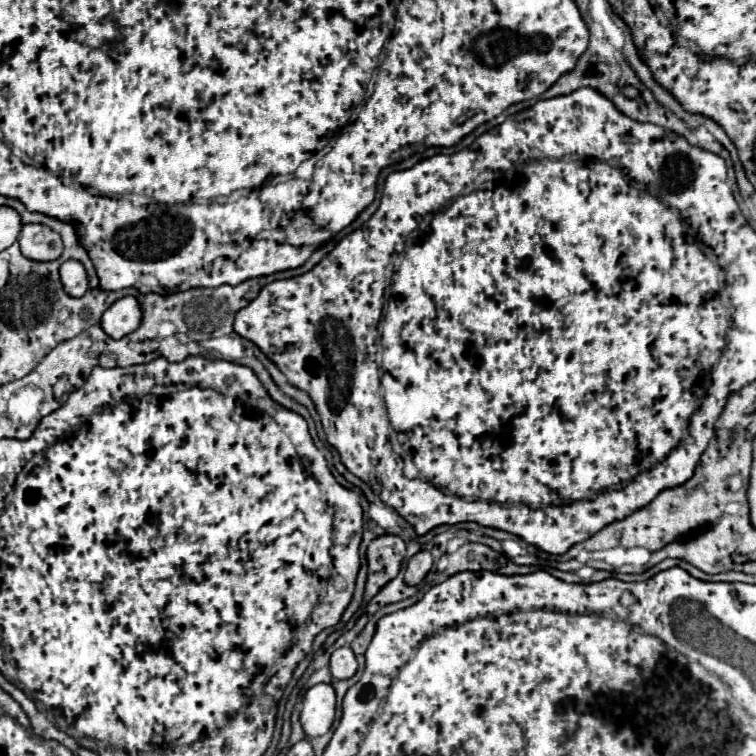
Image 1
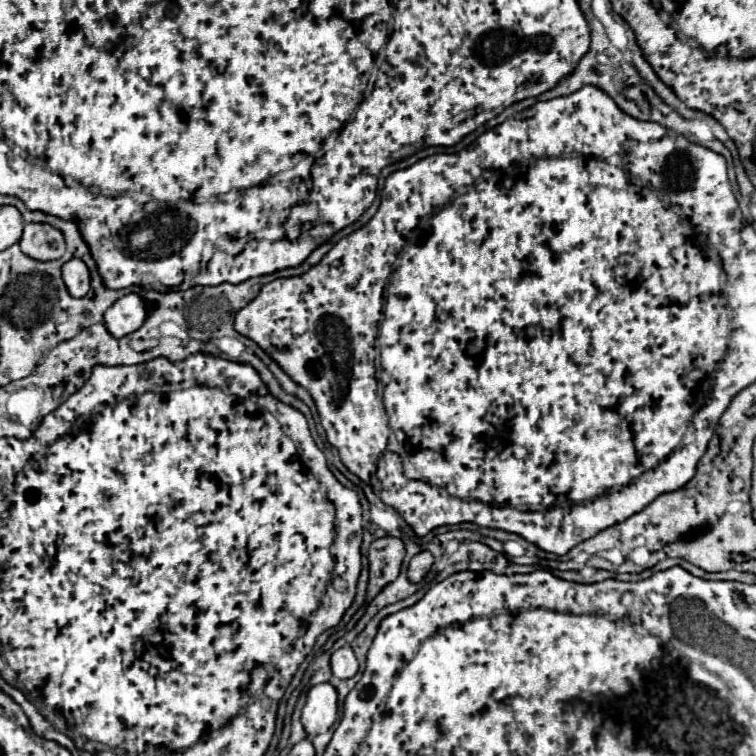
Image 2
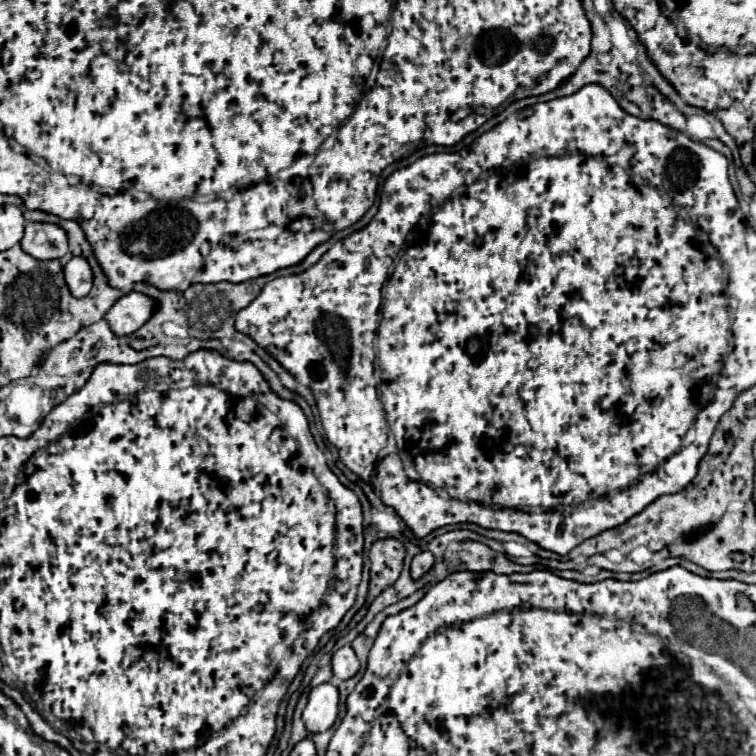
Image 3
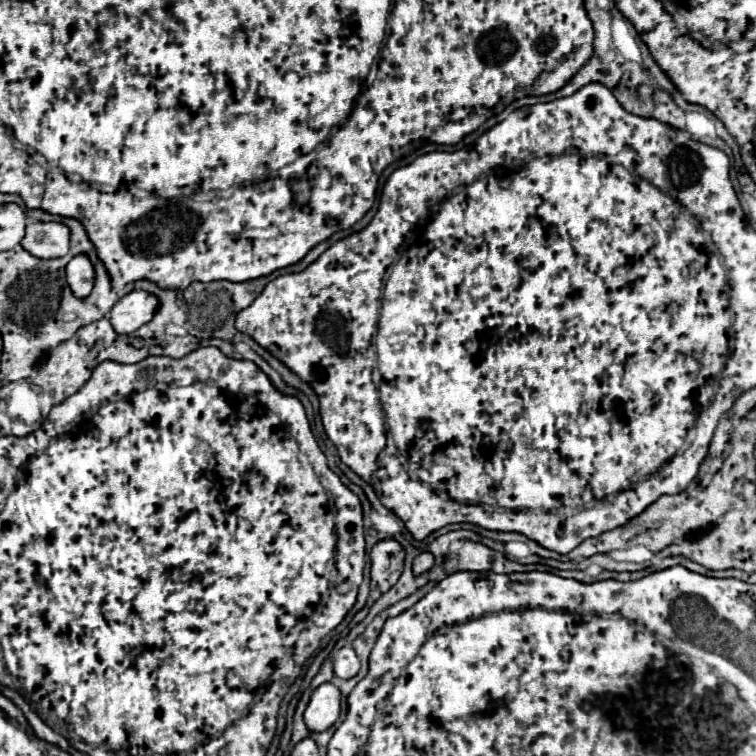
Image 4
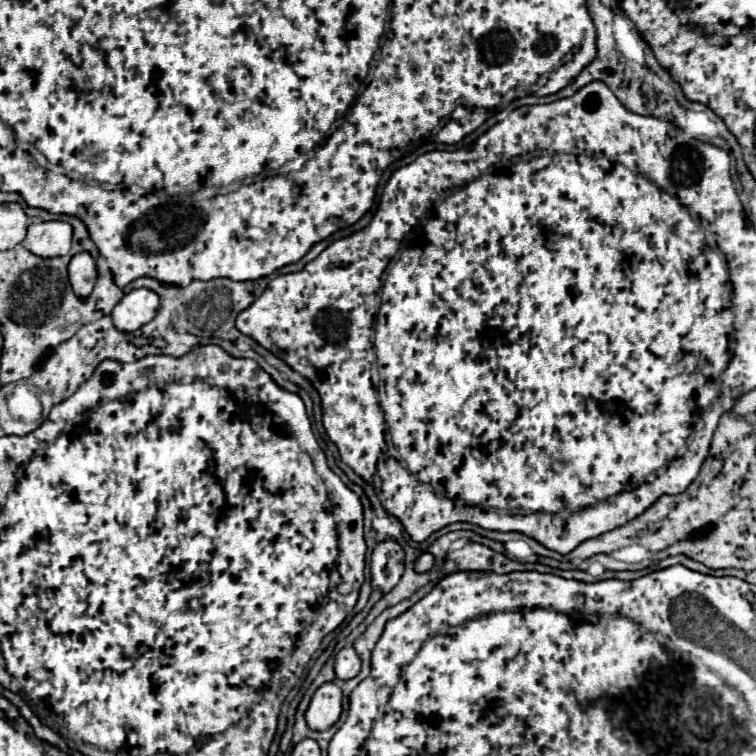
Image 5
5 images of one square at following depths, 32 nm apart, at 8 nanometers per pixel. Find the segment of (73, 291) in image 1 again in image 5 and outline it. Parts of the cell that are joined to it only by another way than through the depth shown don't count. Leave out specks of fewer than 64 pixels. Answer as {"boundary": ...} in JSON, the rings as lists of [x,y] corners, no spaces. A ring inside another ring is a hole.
{"boundary":[[[88,252],[76,254],[68,264],[68,280],[74,288],[74,294],[86,298],[96,282],[96,264]]]}

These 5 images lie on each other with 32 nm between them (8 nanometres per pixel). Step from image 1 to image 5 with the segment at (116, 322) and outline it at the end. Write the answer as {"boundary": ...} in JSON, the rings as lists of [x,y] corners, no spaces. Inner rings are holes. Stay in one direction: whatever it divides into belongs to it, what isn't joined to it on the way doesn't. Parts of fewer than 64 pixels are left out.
{"boundary":[[[140,288],[128,292],[112,310],[110,318],[120,332],[134,332],[148,324],[160,308],[160,300],[152,290]]]}

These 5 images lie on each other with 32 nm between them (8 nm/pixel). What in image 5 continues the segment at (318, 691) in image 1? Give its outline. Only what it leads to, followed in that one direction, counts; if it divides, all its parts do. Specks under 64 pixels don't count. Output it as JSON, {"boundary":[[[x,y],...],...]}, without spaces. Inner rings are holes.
{"boundary":[[[326,682],[322,684],[312,700],[310,700],[310,706],[306,710],[306,724],[308,728],[312,730],[328,730],[342,714],[342,690],[332,684],[332,682]]]}

